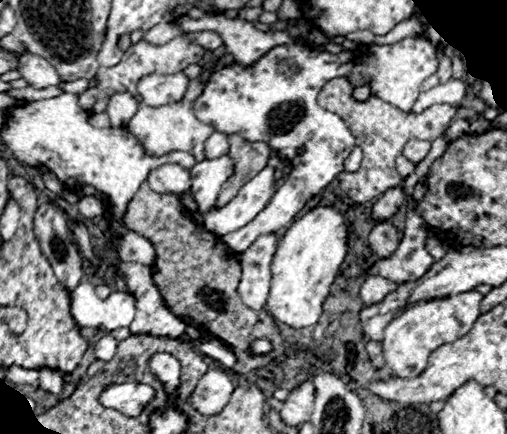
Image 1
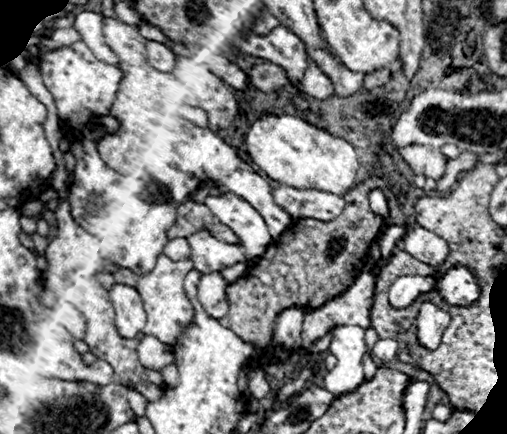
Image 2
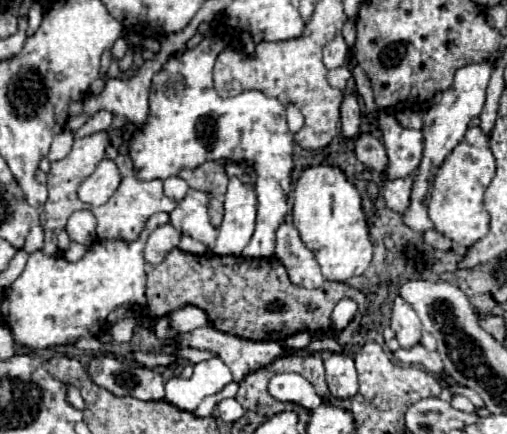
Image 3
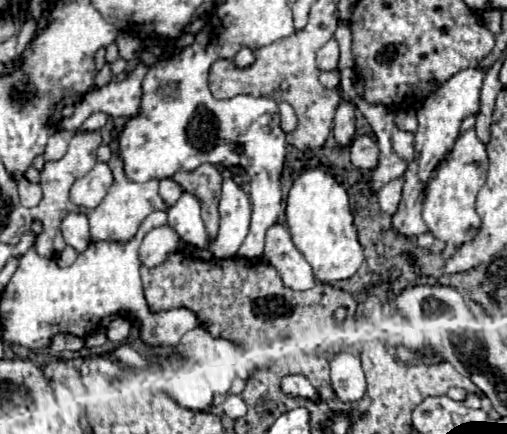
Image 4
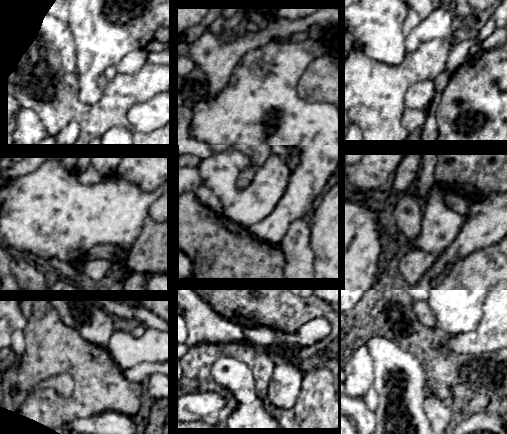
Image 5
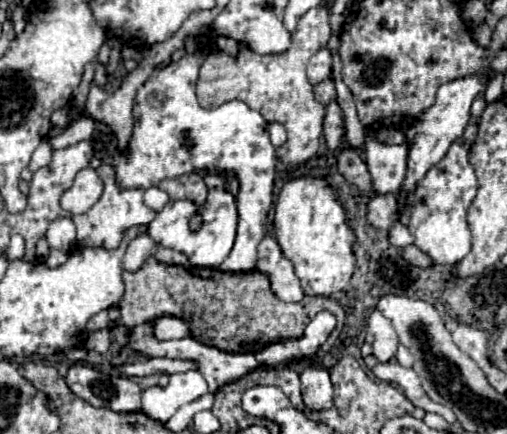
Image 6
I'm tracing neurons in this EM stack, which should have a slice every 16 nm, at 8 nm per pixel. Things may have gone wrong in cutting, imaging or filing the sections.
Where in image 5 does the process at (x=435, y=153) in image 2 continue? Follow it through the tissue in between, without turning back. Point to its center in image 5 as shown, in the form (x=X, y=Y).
(x=360, y=378)

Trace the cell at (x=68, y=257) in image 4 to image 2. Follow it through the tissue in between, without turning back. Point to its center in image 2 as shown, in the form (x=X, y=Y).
(x=171, y=374)

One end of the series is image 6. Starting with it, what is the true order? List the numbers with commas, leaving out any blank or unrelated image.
6, 5, 3, 2, 1, 4

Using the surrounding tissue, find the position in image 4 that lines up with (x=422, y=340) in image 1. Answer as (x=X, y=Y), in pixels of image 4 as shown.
(x=459, y=201)

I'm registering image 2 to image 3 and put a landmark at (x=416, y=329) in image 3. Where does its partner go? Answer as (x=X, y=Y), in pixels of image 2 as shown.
(x=433, y=154)

